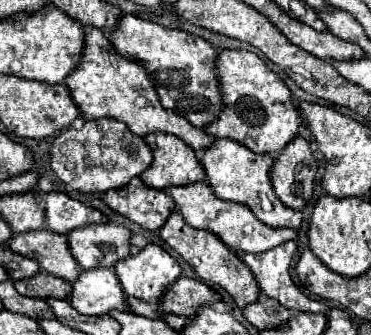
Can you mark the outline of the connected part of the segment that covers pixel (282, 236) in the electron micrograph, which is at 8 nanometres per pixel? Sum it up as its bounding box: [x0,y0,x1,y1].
[166,181,296,253]

